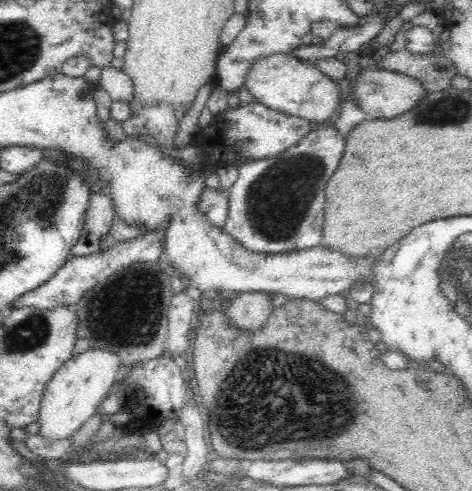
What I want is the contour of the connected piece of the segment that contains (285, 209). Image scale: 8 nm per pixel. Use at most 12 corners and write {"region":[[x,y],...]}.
{"region":[[315,126],[239,165],[222,229],[257,254],[321,244],[345,144]]}

